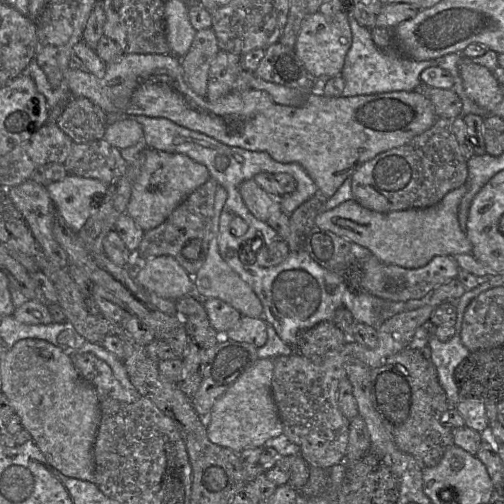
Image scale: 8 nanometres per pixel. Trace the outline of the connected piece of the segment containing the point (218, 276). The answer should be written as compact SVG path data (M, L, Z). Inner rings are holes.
M218 186L214 197L213 217L211 220L210 240L207 256L201 268L193 276L194 294L202 300L221 300L238 311L241 316L250 318L262 318L263 306L259 298L252 291L252 289L240 278L240 276L228 266L228 264L222 259L219 254L219 219L226 199L226 190L223 187Z

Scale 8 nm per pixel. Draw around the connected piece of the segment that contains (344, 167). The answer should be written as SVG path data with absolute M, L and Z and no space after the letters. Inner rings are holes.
M124 54L118 61L107 64L105 75L102 77L97 77L85 70L72 66L65 72L64 79L72 97L85 97L98 105L108 115L143 115L152 118L166 118L180 126L203 133L228 146L238 147L249 151L266 152L271 156L272 159L280 163L297 163L301 165L313 179L317 186L318 193L323 199L329 199L332 197L338 188L343 184L343 182L347 178L351 178L352 174L362 164L373 159L375 156L382 152L407 144L414 137L431 128L438 119L435 114L433 103L422 94L419 94L415 91L397 91L371 95L359 95L353 97L328 97L319 92L317 88L313 88L312 93L300 106L277 104L266 91L253 89L242 92L231 91L227 95L217 100L209 100L206 97L197 95L188 86L183 76L180 60L181 58L172 54Z

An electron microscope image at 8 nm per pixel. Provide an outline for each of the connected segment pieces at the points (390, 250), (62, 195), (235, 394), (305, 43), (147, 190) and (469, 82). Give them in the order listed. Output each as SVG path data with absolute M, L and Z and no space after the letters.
M466 185L448 192L437 204L427 208L411 208L386 213L364 208L354 199L315 217L315 226L359 244L380 261L403 268L427 265L435 256L472 254L472 244L460 228L458 210L466 193Z
M67 175L46 186L56 211L69 228L78 233L94 212L97 200L109 185L92 178Z
M258 358L215 402L209 415L202 418L212 443L239 454L247 449L264 447L269 439L283 433L283 424L271 394L273 372L273 359Z
M345 11L333 15L320 12L308 15L302 22L295 44L295 52L307 72L316 80L326 80L341 75L345 57L352 44L352 32Z
M145 149L145 162L133 185L126 214L144 231L162 224L196 189L211 178L208 169L184 154Z
M462 55L459 75L465 96L481 108L491 110L502 101L500 83L488 68Z

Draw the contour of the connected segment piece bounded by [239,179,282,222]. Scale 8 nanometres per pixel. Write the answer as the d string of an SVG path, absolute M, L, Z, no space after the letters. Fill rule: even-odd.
M253 179L242 182L239 192L247 209L260 221L266 222L271 215L282 211L281 197L267 194Z

